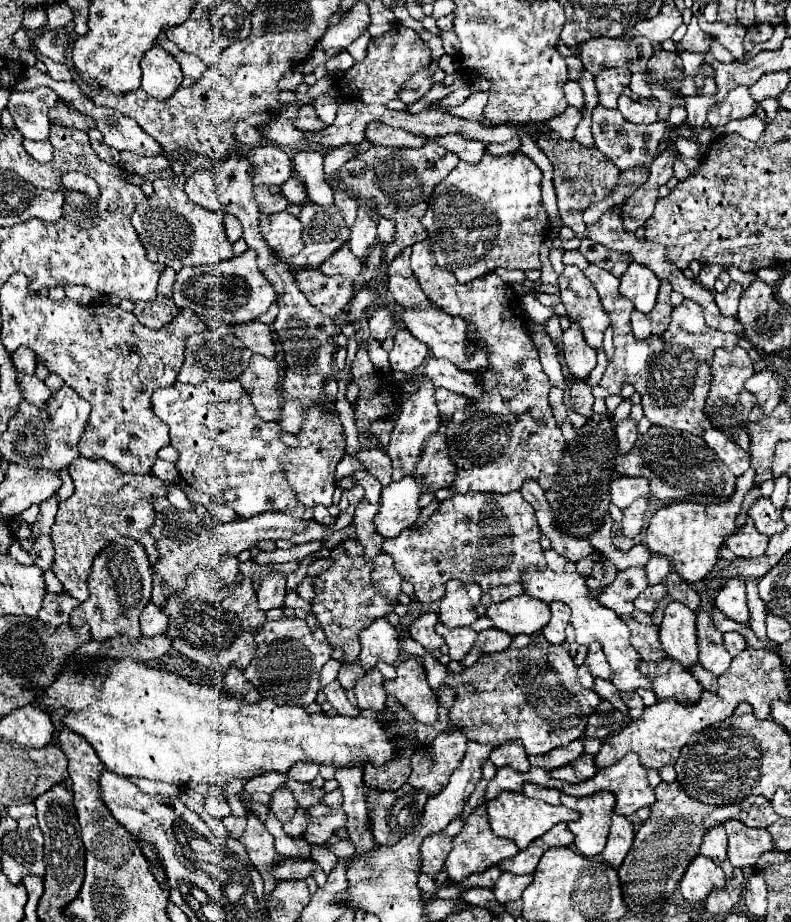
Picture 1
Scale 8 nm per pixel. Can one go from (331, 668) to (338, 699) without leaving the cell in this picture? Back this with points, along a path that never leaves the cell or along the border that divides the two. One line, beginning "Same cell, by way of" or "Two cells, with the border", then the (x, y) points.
Two cells, with the border (322, 687), (327, 686), (327, 684), (330, 684), (331, 682), (334, 682), (337, 679)

